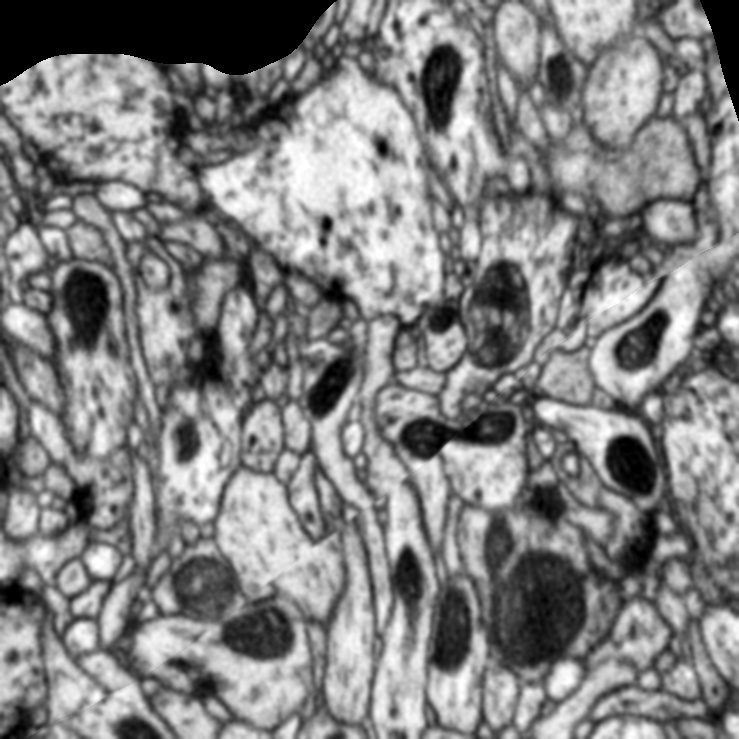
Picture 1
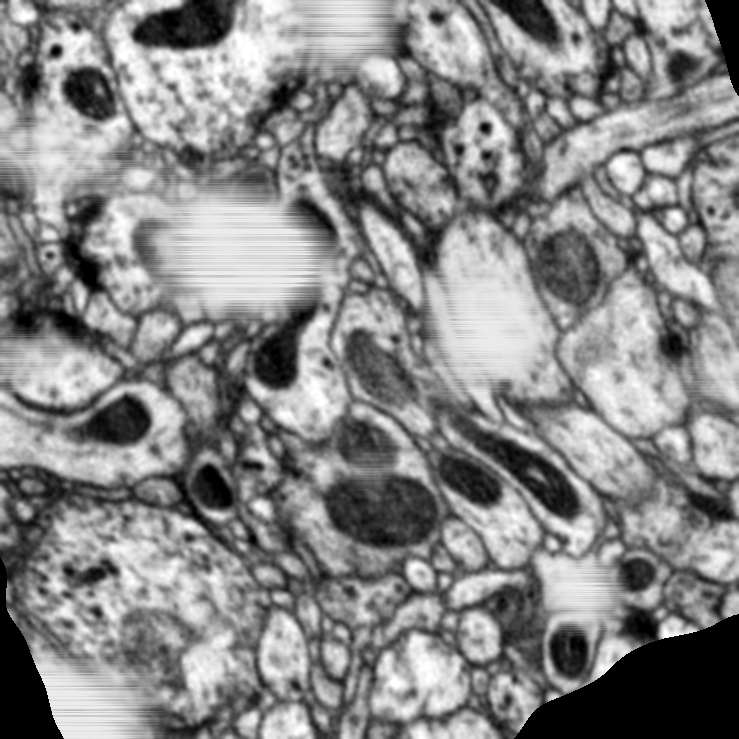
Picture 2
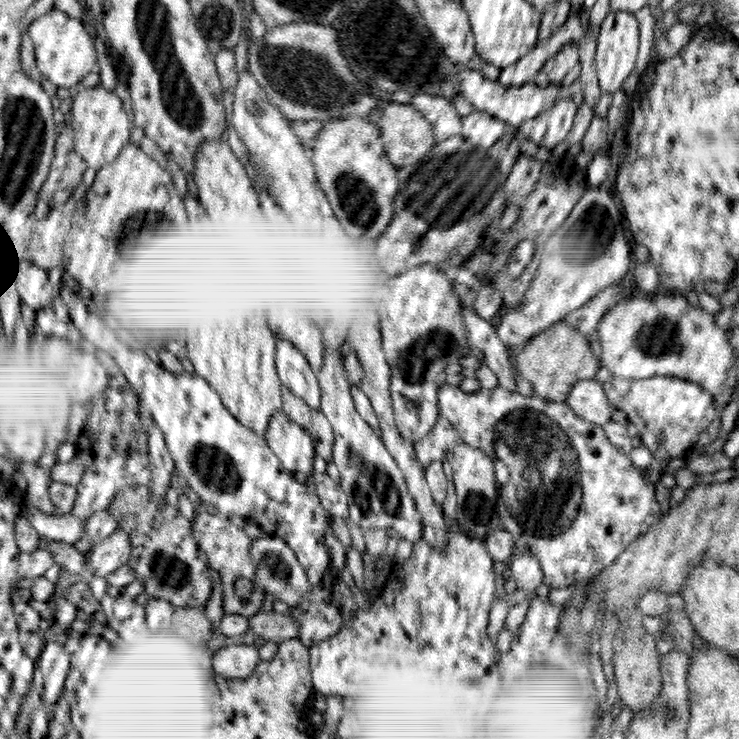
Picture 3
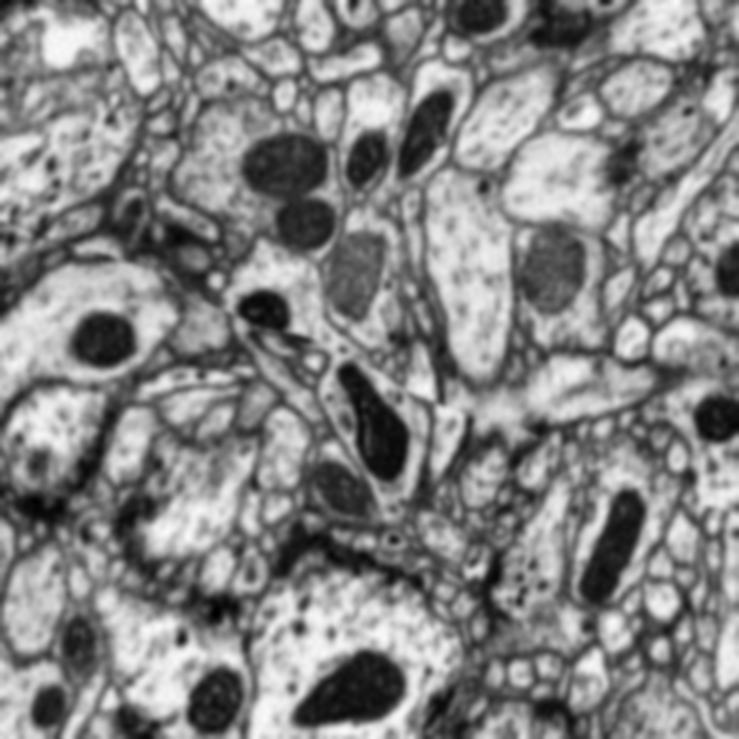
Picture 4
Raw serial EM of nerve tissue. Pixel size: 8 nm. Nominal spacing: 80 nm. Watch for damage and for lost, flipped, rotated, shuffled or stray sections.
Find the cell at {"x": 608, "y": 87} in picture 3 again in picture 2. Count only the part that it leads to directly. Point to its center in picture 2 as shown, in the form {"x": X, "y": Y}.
{"x": 285, "y": 663}

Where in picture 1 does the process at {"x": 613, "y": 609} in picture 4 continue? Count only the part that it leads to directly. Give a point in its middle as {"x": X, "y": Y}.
{"x": 26, "y": 256}

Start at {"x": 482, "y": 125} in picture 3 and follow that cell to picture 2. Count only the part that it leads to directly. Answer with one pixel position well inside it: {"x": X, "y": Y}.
{"x": 420, "y": 574}

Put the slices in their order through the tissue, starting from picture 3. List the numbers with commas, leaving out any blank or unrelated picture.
3, 1, 2, 4

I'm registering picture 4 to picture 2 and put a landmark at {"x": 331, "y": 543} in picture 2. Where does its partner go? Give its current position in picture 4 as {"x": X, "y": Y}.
{"x": 220, "y": 145}

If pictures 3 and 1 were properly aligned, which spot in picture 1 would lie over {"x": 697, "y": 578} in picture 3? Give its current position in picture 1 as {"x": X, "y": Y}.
{"x": 604, "y": 119}

